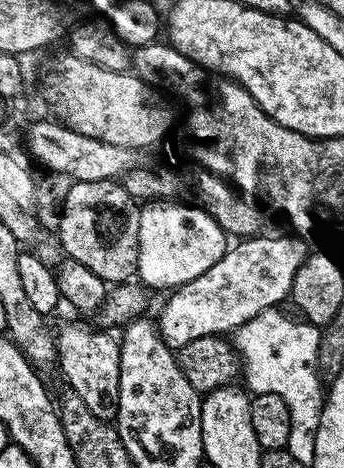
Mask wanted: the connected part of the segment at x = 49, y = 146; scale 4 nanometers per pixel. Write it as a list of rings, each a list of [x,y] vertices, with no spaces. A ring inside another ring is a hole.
[[[36,119],[27,129],[25,137],[25,148],[44,164],[44,169],[52,172],[68,172],[74,181],[99,182],[119,180],[127,171],[141,164],[140,149],[113,146],[113,142],[89,138],[85,134],[74,132],[66,123],[56,120]]]

